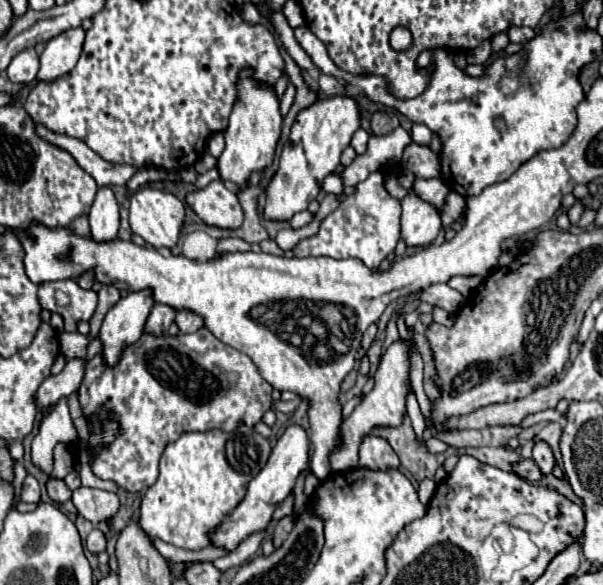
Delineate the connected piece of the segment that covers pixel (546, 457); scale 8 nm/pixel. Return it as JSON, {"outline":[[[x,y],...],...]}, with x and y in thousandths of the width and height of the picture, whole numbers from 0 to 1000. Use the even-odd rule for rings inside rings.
{"outline":[[[889,754],[886,768],[882,768],[882,785],[892,791],[892,798],[899,802],[899,809],[915,809],[922,785],[915,778],[915,764],[905,754]]]}

